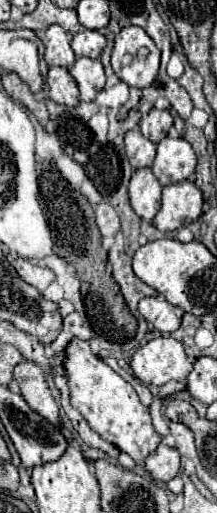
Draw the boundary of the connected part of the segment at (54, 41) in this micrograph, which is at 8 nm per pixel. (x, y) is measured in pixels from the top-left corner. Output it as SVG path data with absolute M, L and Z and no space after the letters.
M50 25L44 31L44 45L46 45L44 59L50 67L60 65L70 69L74 65L74 51L70 47L70 39L60 25Z

